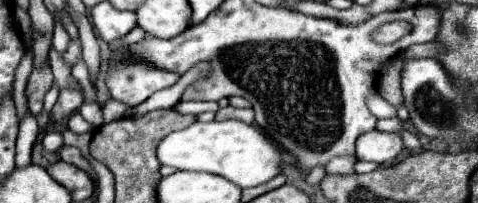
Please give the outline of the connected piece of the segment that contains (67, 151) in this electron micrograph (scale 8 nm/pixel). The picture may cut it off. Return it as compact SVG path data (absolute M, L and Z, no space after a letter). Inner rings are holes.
M61 146L61 148L59 148L59 158L65 160L65 162L69 162L69 164L73 164L73 166L79 166L81 170L85 170L85 172L91 176L91 180L97 184L97 176L95 176L95 172L93 172L91 164L85 162L85 158L81 156L79 148L75 148L75 146Z

